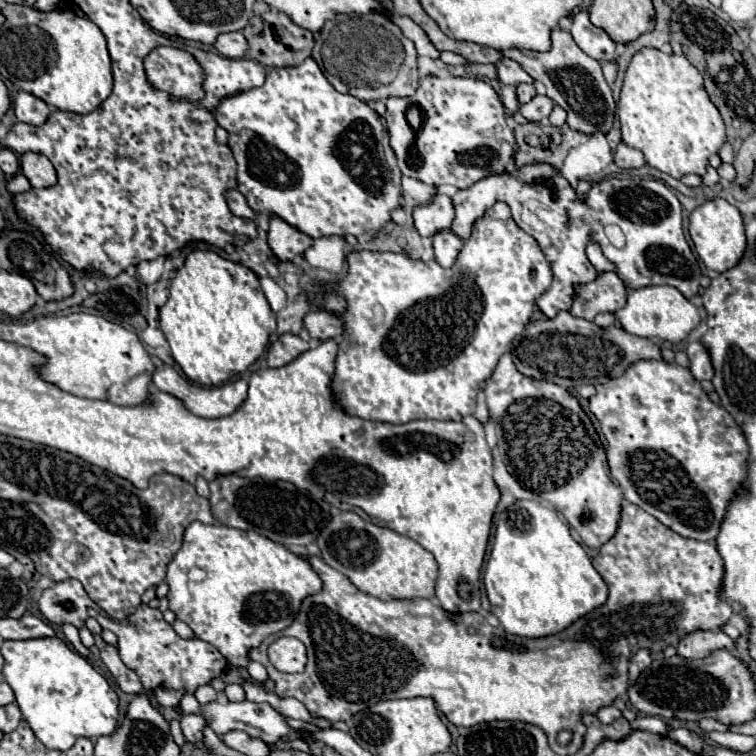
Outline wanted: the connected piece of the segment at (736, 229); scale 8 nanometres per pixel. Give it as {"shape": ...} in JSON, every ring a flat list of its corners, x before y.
{"shape":[[713,198,709,202,703,202,701,206,697,206,691,212,689,234,695,244,695,252,699,254,703,264,715,272,723,272,723,270,729,270,731,266,737,266,739,258,743,258,743,252,747,246,741,212,723,198]]}

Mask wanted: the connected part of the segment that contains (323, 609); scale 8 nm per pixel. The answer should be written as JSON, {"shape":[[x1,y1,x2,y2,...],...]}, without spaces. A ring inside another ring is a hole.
{"shape":[[623,502,617,534,603,544,599,554,593,558,595,570,609,588,607,602,573,622,567,630,545,638,507,634,503,628,491,626,479,612,447,618,435,600,417,598,407,602,383,602,357,590,345,574,337,572,321,558,311,556,309,560,323,580,323,590,317,596,305,598,293,624,279,632,279,636,299,638,307,646,309,662,305,672,285,674,271,664,267,648,277,638,275,634,249,652,249,660,257,660,267,668,279,698,297,698,313,718,339,722,349,720,353,714,377,704,379,700,429,696,455,726,469,728,491,720,521,720,535,724,545,730,549,744,557,754,575,754,581,748,585,736,585,726,581,722,583,712,595,714,601,706,609,706,615,698,625,694,627,666,635,652,641,648,651,650,651,654,663,652,667,646,677,646,681,638,695,630,719,630,733,616,731,602,721,596,725,570,715,544,683,538,631,502],[469,626,477,628,477,632,469,634],[561,730,569,730,573,734,567,746,557,742]]}

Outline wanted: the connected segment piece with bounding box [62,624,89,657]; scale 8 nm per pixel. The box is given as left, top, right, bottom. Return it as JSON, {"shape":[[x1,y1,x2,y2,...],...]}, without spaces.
{"shape":[[64,624,62,630,67,642,74,647,73,649,78,654,83,655,83,657,87,657,89,655,89,649,82,644,79,637,79,629,72,624]]}

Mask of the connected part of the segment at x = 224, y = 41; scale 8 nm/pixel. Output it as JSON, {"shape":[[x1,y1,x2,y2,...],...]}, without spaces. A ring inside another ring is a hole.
{"shape":[[227,32,227,34,219,34,213,48,227,58,243,58,247,50,247,40,243,38,241,32]]}

